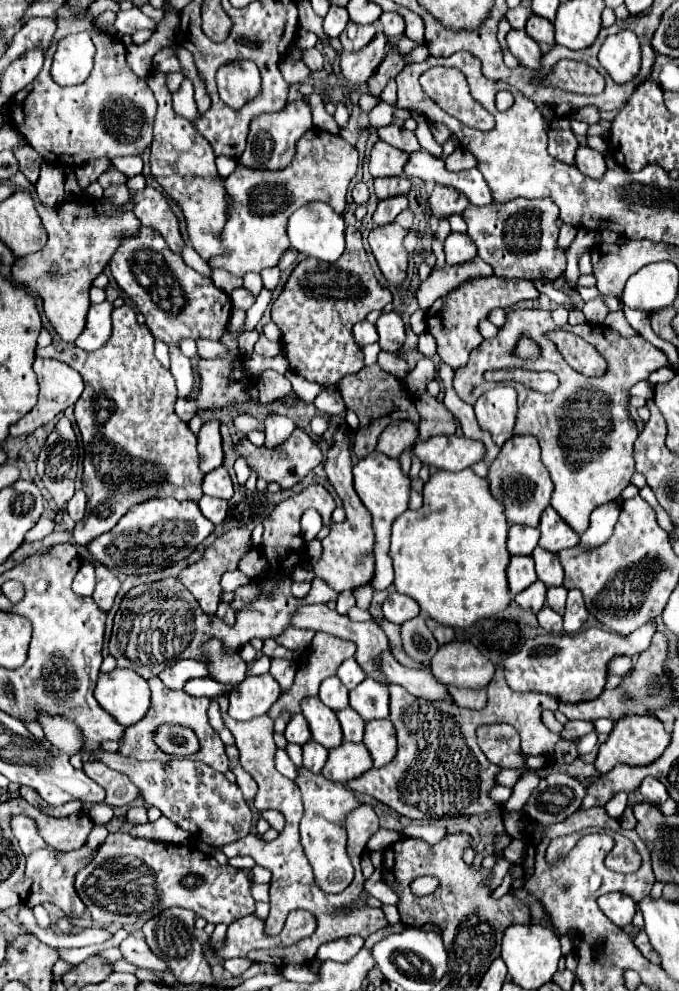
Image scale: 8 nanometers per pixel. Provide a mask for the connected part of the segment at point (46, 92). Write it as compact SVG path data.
M58 19L58 31L46 51L42 71L24 91L24 97L10 99L10 125L50 163L68 163L76 167L98 157L142 155L152 141L156 99L150 87L128 67L126 47L116 37L104 33L92 37L96 45L94 69L84 83L62 87L52 81L52 55L58 41L72 33L72 27L82 27L82 21Z

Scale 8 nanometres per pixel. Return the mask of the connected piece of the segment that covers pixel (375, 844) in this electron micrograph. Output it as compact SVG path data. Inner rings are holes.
M378 829L370 841L368 841L368 851L378 851L378 849L386 849L388 845L396 843L400 839L400 835L396 831L388 831L388 829Z

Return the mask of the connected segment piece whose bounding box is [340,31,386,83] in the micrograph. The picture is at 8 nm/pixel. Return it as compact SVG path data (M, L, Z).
M382 31L356 53L342 53L340 71L344 79L352 79L352 83L366 83L368 77L376 71L376 65L384 59L386 53L386 35Z

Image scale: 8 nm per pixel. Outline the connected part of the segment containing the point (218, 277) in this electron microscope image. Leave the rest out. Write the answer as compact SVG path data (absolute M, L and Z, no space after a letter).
M214 269L212 271L212 281L214 281L216 287L224 289L226 293L230 293L232 289L236 289L236 287L242 285L242 279L240 277L234 277L228 271L224 271L224 269Z

